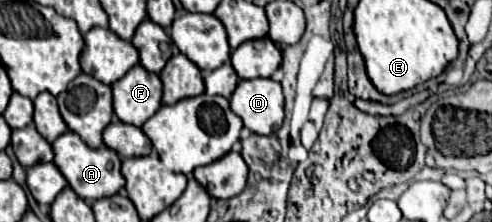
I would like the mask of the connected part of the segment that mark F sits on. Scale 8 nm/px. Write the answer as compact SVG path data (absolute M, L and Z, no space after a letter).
M135 65L123 79L113 85L113 111L119 121L143 127L143 123L161 107L163 85L157 73Z

